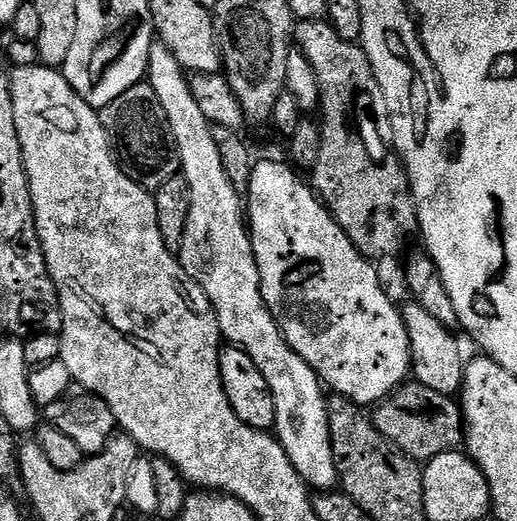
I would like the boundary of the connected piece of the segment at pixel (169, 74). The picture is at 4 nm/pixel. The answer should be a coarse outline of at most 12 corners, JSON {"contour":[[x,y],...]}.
{"contour":[[186,72],[147,85],[189,212],[181,270],[259,369],[275,438],[314,492],[339,480],[327,395],[263,301],[243,199]]}

